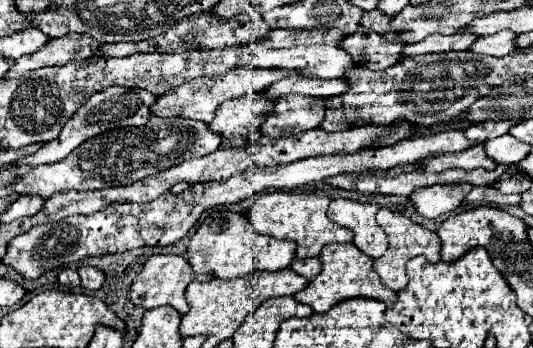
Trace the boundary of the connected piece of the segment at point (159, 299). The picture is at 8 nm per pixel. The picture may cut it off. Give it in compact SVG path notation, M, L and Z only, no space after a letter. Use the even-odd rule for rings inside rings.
M153 255L149 257L149 261L143 265L141 273L137 275L137 279L133 281L131 285L131 291L129 291L129 299L133 305L139 305L143 309L153 309L153 307L161 307L161 305L171 305L175 307L181 315L185 313L185 289L191 281L207 281L211 279L213 275L197 275L185 257L181 255Z

